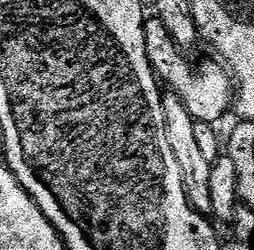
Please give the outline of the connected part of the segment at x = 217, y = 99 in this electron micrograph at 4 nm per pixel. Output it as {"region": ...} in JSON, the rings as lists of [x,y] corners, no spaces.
{"region":[[[156,18],[146,19],[145,45],[149,64],[153,67],[158,81],[172,95],[181,99],[183,106],[187,106],[187,110],[193,115],[193,119],[198,124],[220,125],[220,120],[228,114],[229,108],[231,112],[235,104],[235,81],[228,67],[216,59],[209,60],[206,64],[193,65],[185,57],[188,55],[178,48],[175,38],[171,38],[167,26],[163,26],[163,22]]]}

